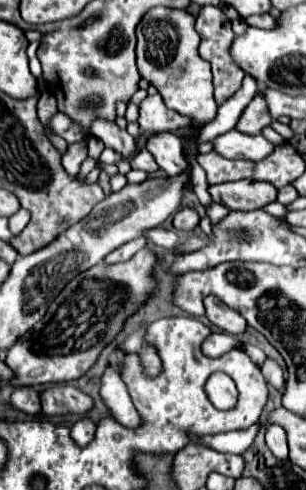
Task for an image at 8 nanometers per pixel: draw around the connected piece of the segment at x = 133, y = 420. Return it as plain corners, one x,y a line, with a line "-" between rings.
113,366
105,368
105,372
101,376
99,394
117,422
121,422
123,426
131,426
131,428
139,426
139,414
137,414
135,406
131,404
127,386

